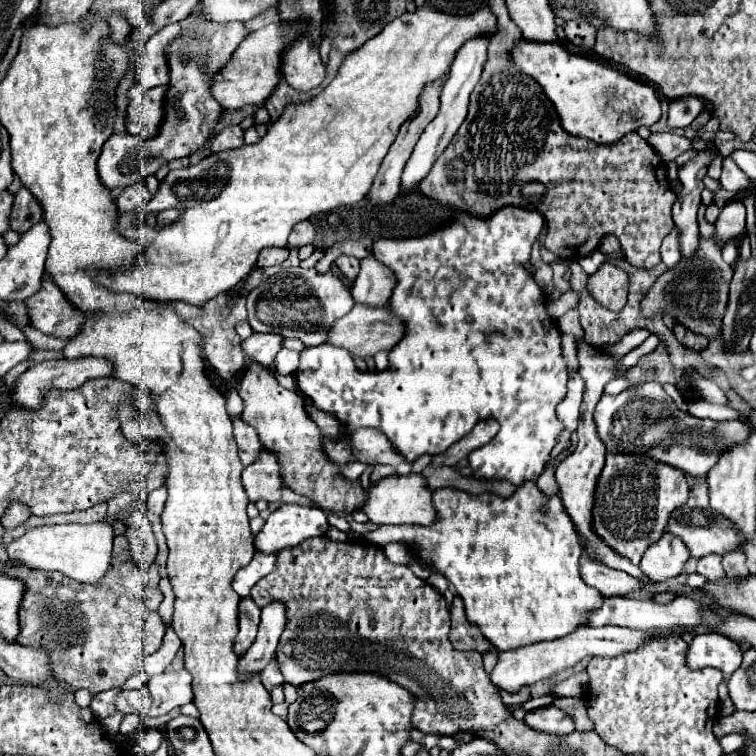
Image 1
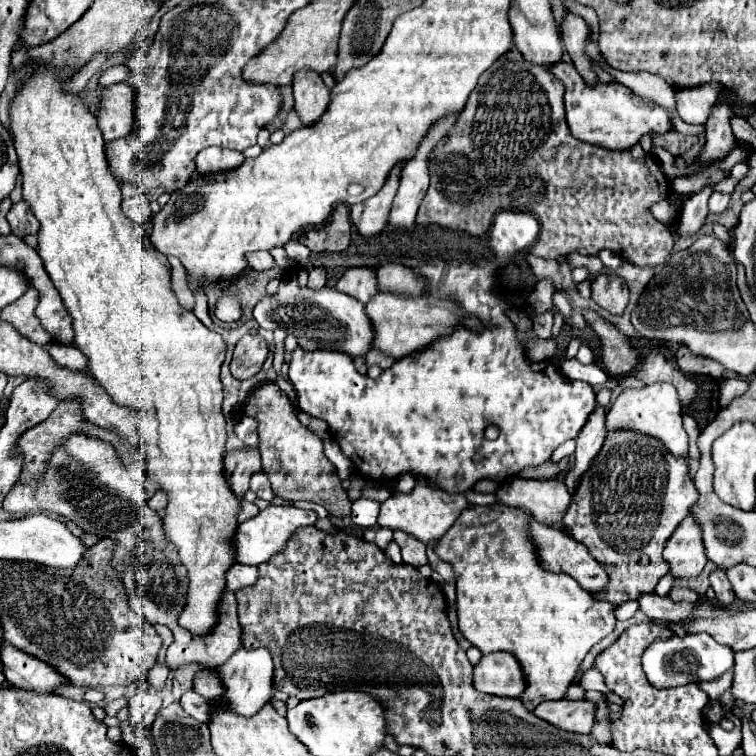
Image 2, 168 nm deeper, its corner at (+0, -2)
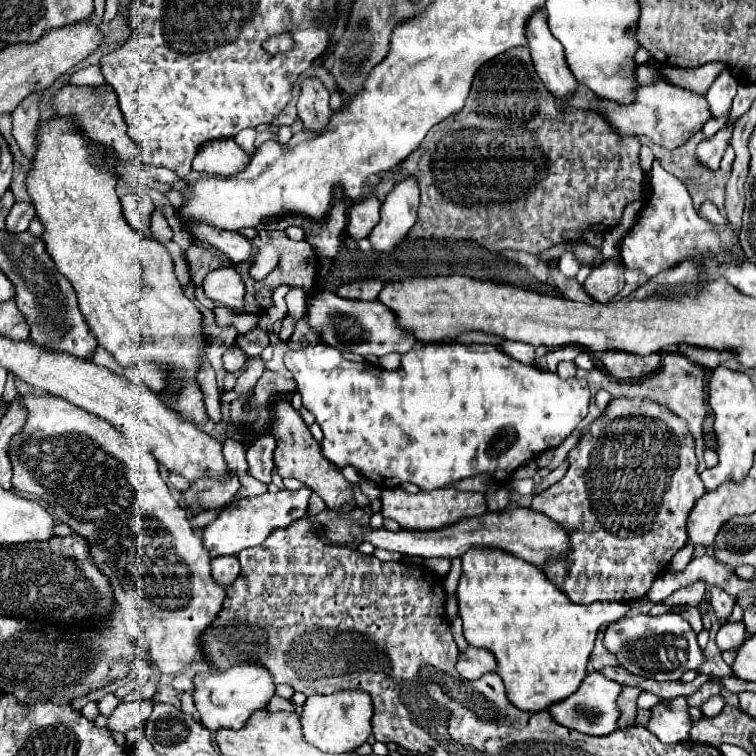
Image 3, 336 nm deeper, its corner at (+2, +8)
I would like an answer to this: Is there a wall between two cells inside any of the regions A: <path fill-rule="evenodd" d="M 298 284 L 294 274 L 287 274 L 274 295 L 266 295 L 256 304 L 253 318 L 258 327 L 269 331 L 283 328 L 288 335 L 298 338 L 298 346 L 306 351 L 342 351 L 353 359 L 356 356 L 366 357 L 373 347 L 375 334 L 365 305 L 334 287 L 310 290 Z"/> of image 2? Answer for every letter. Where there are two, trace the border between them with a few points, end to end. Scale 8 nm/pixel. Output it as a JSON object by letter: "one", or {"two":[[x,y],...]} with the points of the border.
{"A":"one"}

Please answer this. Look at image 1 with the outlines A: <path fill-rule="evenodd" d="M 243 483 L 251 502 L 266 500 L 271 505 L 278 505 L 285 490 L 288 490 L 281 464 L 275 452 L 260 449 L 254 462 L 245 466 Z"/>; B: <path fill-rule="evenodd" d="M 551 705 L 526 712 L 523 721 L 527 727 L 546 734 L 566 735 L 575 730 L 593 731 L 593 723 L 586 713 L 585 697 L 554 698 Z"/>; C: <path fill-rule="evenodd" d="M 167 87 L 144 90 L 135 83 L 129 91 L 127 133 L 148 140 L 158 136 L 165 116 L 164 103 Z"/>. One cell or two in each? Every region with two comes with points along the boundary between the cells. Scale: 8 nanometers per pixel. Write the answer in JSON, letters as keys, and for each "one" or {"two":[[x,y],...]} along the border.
{"A":"one","B":{"two":[[550,705],[564,712],[572,720],[575,729]]},"C":"one"}

